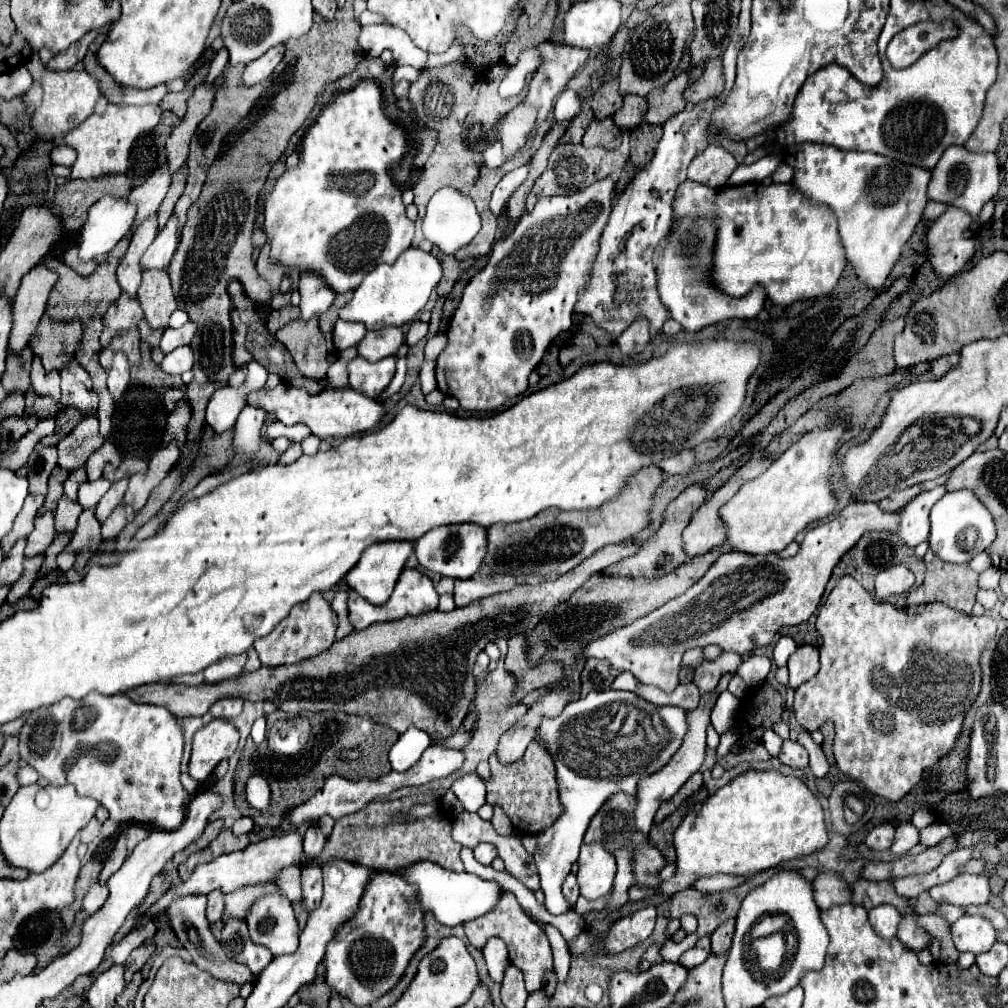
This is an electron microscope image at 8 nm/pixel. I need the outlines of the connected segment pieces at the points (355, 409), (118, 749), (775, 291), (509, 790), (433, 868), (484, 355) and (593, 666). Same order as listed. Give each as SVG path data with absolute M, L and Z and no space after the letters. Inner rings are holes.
M278 385L276 389L264 389L264 393L252 393L246 397L248 405L256 405L266 413L274 413L284 425L304 423L320 439L330 437L350 437L372 429L384 415L382 403L376 403L354 389L324 389L318 395L310 395L306 389L296 389L292 385Z
M90 693L88 697L74 701L74 699L62 699L56 705L50 707L40 707L32 713L28 713L26 723L20 729L20 757L32 765L40 777L44 777L50 785L74 785L76 793L80 793L80 797L94 797L100 805L104 805L110 811L110 819L114 821L138 821L144 825L152 825L158 829L176 829L182 819L184 819L184 807L188 803L188 793L184 791L182 783L180 783L180 759L182 759L182 749L184 749L184 729L180 729L178 721L174 715L170 715L170 709L164 705L144 705L144 703L134 703L130 697L126 695L100 695L100 693Z
M686 181L674 199L674 219L682 215L716 217L716 269L712 269L712 279L724 293L734 297L746 295L758 283L766 287L768 297L776 305L820 297L836 287L848 263L832 209L808 201L792 183L710 189Z
M532 741L524 753L524 757L518 763L512 765L500 765L496 757L488 759L492 779L486 781L488 795L486 799L490 803L496 803L504 809L504 813L512 819L512 825L526 833L534 835L540 833L542 829L550 827L562 813L562 805L558 801L558 787L556 787L556 773L554 773L554 763L546 749Z
M418 861L412 867L404 867L394 873L402 877L408 885L416 887L416 901L420 909L424 913L430 911L436 921L446 927L456 927L484 913L490 913L502 895L502 885L498 881L484 881L470 873L452 873L432 861Z
M606 177L580 193L564 197L544 197L534 211L524 215L514 231L496 241L488 265L466 285L462 301L448 323L446 347L436 361L436 381L444 395L456 397L466 411L496 411L508 399L528 389L528 375L536 369L552 339L572 325L574 307L592 275L592 261L598 253L600 233L604 231L616 177Z
M588 661L586 669L582 671L582 697L586 697L590 691L598 691L600 685L608 687L616 675L618 671L606 669L606 661Z

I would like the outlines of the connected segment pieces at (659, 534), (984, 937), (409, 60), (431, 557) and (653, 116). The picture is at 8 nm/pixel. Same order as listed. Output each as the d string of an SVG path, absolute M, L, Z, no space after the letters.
M696 483L696 485L690 485L688 489L684 489L666 509L666 517L660 525L660 529L656 531L654 537L650 537L648 541L644 541L644 545L632 555L632 557L626 557L622 561L618 561L616 565L610 565L606 569L606 573L610 575L624 575L624 577L640 577L640 575L664 575L664 573L670 573L674 571L678 565L682 565L686 561L684 557L684 545L682 545L682 531L684 527L688 527L688 521L692 519L692 513L696 513L696 509L700 509L700 505L704 505L708 497L708 491L704 485Z
M966 915L951 926L952 941L958 951L972 951L974 955L992 949L996 931L990 919Z
M364 25L360 29L358 43L370 57L380 57L384 49L390 49L394 53L396 65L410 65L416 69L424 69L424 63L428 59L426 51L416 47L408 37L408 33L392 25Z
M440 525L430 529L420 541L416 541L416 557L422 567L432 573L468 579L478 573L484 565L484 557L488 553L488 529L482 525Z
M682 73L674 77L664 89L654 89L646 97L648 111L644 113L644 121L650 125L662 125L668 117L680 113L680 109L686 107L686 101L682 99L686 83L688 83L688 75Z

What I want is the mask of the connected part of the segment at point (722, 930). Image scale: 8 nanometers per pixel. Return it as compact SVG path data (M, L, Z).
M736 919L724 921L724 925L716 927L716 931L710 935L712 953L724 953L724 951L730 949L730 943L732 943L732 937L734 937L734 929L736 929Z

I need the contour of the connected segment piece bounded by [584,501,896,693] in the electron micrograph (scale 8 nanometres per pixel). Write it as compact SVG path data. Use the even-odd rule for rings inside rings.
M854 501L848 507L844 507L840 515L834 517L832 521L810 529L804 541L800 543L800 551L790 559L782 559L776 553L768 553L764 557L756 557L750 553L724 553L706 571L706 575L698 583L694 583L684 595L672 599L664 607L648 613L646 617L634 621L632 625L624 625L602 639L590 641L584 649L584 655L588 659L590 657L606 659L612 663L612 667L620 671L630 671L640 683L654 685L664 693L672 693L680 685L678 675L682 669L682 655L688 649L718 645L724 651L734 651L744 655L746 651L768 645L780 627L800 625L810 619L810 615L816 611L822 599L822 593L826 589L834 565L852 545L856 545L856 541L862 537L864 531L890 531L890 529L892 531L896 529L896 513L884 513L882 509L878 509L876 503Z

